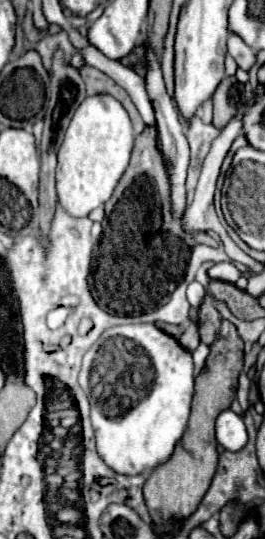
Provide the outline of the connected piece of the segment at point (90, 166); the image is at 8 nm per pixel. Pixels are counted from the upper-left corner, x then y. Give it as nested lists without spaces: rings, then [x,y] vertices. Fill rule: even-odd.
[[[93,95],[87,97],[79,109],[75,111],[71,125],[65,133],[63,145],[59,149],[57,155],[57,197],[59,197],[59,205],[71,215],[71,217],[87,217],[93,209],[105,205],[119,181],[119,177],[123,175],[123,171],[129,165],[129,157],[131,157],[131,149],[133,149],[133,125],[129,121],[127,111],[123,109],[123,105],[113,99],[111,95]]]

